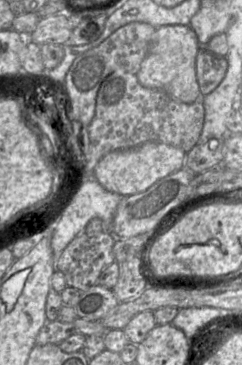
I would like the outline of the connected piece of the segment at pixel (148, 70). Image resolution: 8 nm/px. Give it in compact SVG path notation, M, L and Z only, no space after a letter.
M165 25L156 28L149 45L148 54L137 74L139 83L149 89L165 92L183 103L193 103L201 95L196 77L196 56L200 44L189 25Z

